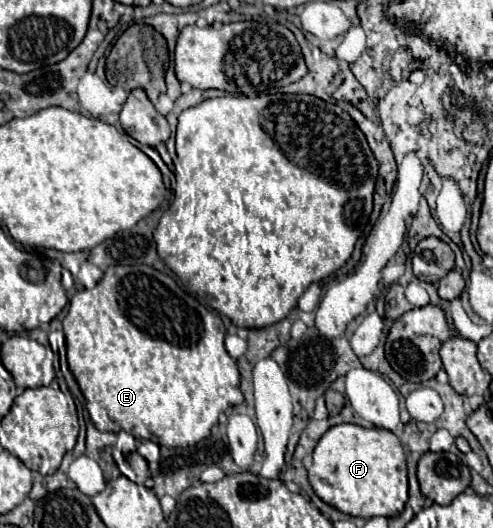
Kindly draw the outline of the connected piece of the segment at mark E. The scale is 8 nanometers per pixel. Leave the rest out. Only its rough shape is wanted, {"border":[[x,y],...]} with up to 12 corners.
{"border":[[148,265],[70,299],[98,431],[190,447],[240,405],[216,311]]}

